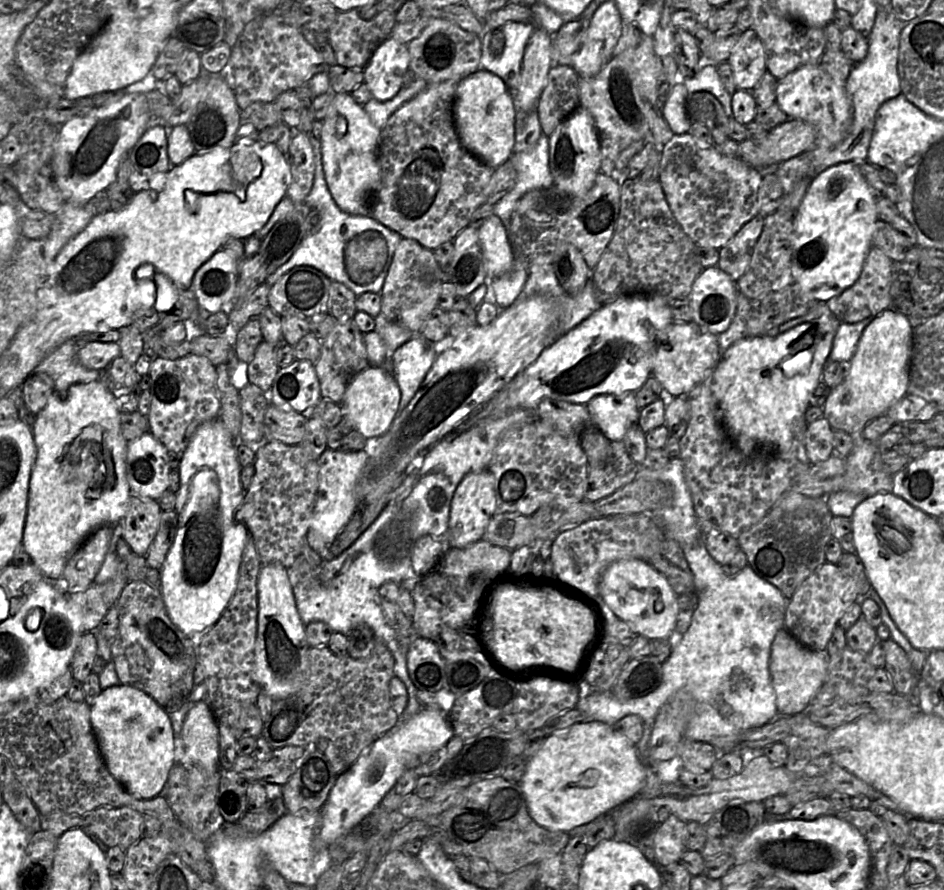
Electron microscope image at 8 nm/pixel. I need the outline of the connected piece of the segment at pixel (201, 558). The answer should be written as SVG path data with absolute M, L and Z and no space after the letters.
M220 418L202 423L180 458L180 487L176 494L175 506L177 532L161 568L159 584L171 621L188 636L206 632L213 626L229 604L237 587L242 555L249 540L249 532L239 516L245 492L241 487L240 471L236 446Z

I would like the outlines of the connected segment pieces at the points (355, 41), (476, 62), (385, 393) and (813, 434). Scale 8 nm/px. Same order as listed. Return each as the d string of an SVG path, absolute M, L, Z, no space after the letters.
M358 10L340 11L329 28L329 43L333 47L337 64L353 70L364 70L377 47L391 36L396 25L396 12L380 11L372 19L363 19Z
M431 16L427 26L407 45L409 68L416 77L423 78L428 84L461 81L481 68L481 44L479 35L460 28L444 17Z
M368 366L357 374L347 387L340 406L353 422L354 430L366 439L383 435L398 414L400 389L391 373L382 367Z
M824 417L806 425L804 445L807 457L812 464L823 462L834 453L833 432L829 421Z

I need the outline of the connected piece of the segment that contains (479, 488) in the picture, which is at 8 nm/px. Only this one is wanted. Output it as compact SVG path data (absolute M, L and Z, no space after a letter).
M487 469L466 475L458 484L450 507L448 530L444 541L448 548L463 548L483 538L485 529L495 513L494 477Z

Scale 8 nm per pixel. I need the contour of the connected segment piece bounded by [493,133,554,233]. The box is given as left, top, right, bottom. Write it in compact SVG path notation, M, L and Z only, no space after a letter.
M544 133L533 149L513 153L511 161L517 172L516 183L513 189L493 209L493 214L500 218L507 233L518 201L529 191L554 186L549 168L549 141Z

